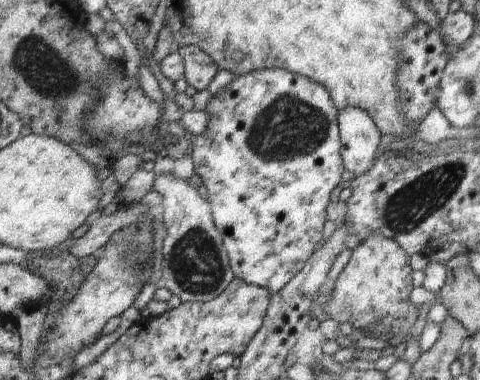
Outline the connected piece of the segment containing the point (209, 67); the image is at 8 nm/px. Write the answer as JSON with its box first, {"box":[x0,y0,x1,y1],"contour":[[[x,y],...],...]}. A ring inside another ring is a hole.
{"box":[173,45,220,91],"contour":[[[192,45],[173,46],[173,49],[182,55],[185,66],[184,76],[188,84],[197,91],[206,90],[220,69],[212,58]]]}

